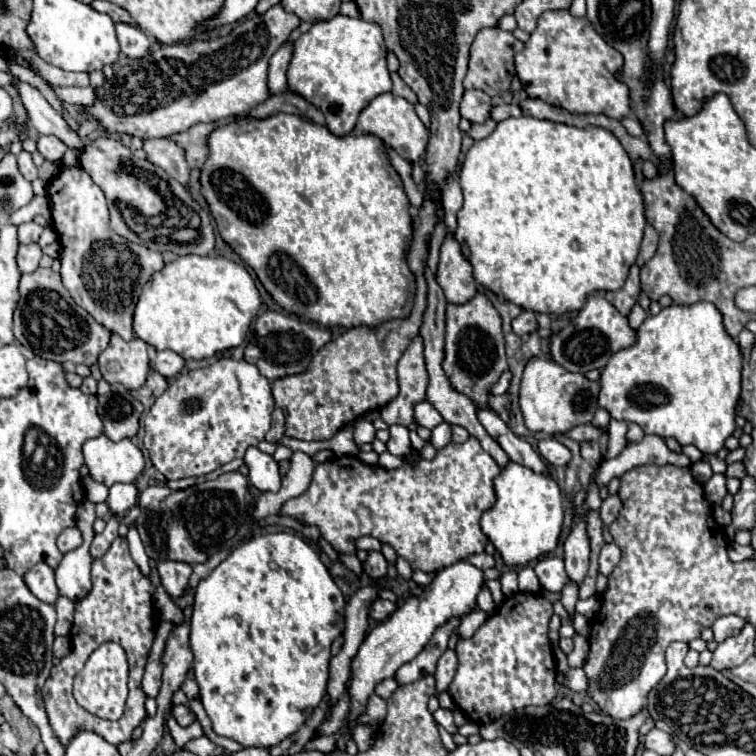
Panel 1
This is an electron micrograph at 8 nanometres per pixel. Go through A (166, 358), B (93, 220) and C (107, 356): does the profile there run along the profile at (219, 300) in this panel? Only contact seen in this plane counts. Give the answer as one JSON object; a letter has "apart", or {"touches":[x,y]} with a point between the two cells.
{"A":{"touches":[176,352]},"B":{"touches":[139,298]},"C":{"touches":[142,339]}}

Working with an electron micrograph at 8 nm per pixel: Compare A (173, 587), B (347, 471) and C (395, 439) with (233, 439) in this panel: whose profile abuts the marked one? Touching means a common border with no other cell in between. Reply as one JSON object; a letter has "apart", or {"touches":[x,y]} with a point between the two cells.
{"A":"apart","B":"apart","C":"apart"}

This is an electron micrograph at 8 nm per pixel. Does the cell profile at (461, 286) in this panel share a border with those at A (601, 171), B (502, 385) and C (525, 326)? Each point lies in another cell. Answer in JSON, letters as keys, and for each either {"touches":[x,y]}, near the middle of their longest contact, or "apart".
{"A":{"touches":[467,259]},"B":"apart","C":"apart"}

